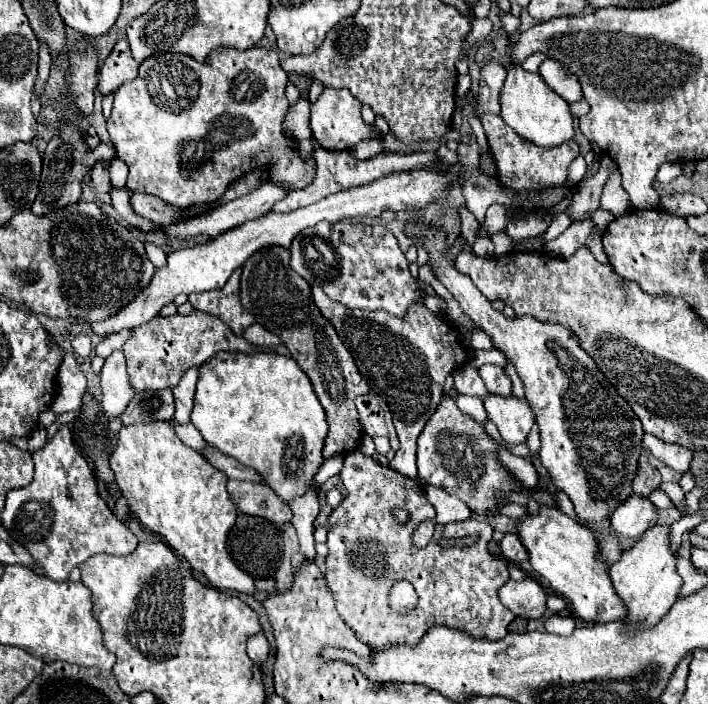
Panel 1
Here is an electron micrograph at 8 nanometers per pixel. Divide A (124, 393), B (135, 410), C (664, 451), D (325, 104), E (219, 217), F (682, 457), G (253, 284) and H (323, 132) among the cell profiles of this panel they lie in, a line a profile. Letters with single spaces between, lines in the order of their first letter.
A
B
C F
D H
E
G

